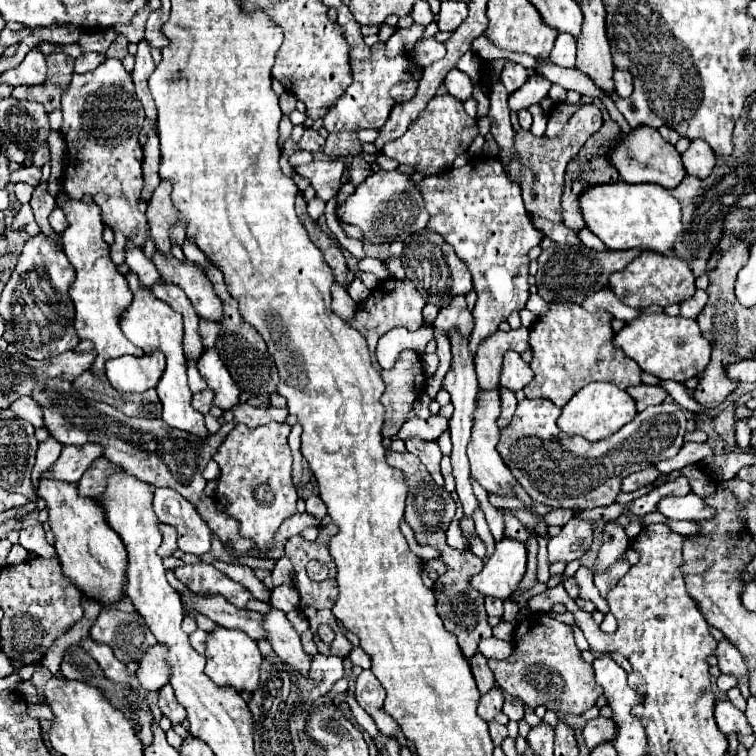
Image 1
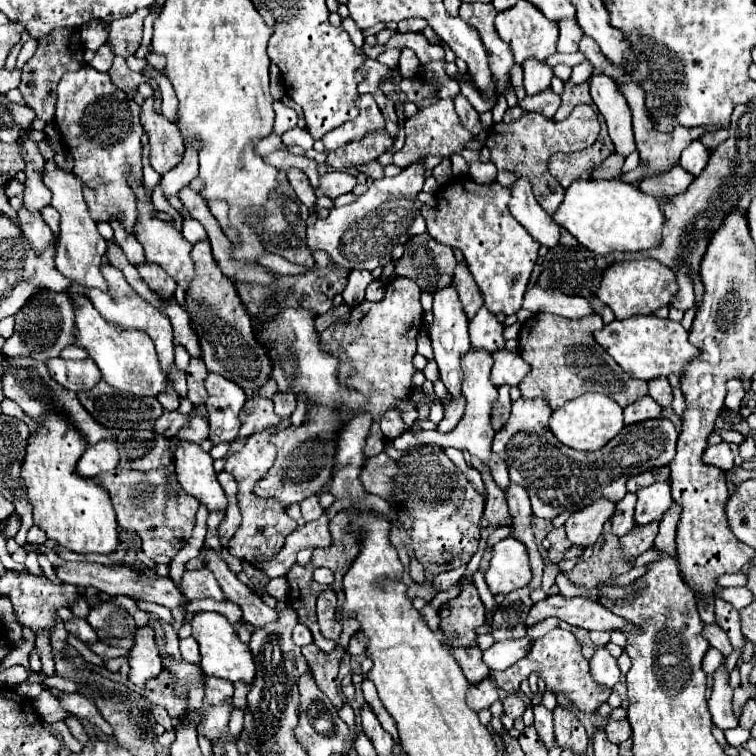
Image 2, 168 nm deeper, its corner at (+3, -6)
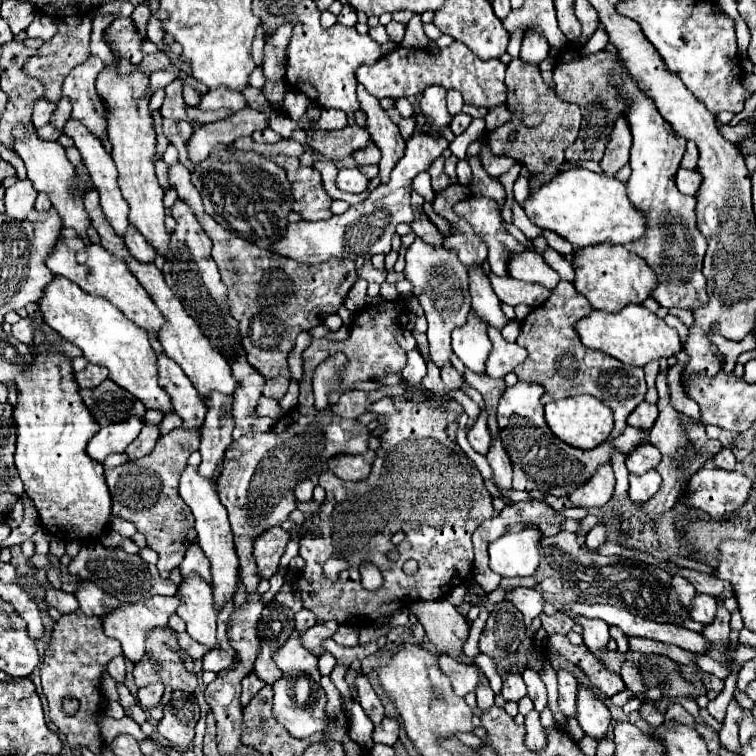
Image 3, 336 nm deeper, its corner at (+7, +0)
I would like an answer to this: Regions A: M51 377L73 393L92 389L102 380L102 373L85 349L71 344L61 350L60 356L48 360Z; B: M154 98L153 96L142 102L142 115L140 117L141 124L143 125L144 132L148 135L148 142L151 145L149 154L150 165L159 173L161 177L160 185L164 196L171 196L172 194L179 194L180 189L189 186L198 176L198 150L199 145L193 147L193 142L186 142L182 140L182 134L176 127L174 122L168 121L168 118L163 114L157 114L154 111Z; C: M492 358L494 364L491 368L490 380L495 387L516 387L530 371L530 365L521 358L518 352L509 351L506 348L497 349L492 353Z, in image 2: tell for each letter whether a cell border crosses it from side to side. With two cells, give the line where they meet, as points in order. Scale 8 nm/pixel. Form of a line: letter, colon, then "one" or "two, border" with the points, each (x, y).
A: two, border (60, 356), (66, 359), (87, 358)
B: two, border (186, 145), (183, 148), (183, 156), (180, 162), (161, 175)
C: one

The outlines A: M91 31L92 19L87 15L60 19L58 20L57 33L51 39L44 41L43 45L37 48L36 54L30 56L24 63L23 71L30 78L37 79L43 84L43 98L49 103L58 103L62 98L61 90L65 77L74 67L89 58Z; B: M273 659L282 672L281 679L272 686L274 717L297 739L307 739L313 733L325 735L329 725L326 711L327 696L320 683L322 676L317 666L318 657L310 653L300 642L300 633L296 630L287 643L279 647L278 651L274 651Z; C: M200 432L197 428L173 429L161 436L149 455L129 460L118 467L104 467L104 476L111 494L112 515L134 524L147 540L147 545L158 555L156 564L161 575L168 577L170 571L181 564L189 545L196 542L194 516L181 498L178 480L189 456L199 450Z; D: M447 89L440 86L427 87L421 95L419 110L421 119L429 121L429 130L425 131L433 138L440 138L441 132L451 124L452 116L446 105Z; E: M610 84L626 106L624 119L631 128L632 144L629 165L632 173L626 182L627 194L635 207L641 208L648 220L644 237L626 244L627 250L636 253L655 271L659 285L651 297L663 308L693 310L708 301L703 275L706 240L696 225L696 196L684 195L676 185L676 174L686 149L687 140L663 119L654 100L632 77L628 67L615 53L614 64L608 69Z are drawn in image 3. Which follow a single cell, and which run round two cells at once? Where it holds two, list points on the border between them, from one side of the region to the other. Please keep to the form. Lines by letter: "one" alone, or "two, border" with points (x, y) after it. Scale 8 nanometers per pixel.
A: one
B: one
C: one
D: one
E: one

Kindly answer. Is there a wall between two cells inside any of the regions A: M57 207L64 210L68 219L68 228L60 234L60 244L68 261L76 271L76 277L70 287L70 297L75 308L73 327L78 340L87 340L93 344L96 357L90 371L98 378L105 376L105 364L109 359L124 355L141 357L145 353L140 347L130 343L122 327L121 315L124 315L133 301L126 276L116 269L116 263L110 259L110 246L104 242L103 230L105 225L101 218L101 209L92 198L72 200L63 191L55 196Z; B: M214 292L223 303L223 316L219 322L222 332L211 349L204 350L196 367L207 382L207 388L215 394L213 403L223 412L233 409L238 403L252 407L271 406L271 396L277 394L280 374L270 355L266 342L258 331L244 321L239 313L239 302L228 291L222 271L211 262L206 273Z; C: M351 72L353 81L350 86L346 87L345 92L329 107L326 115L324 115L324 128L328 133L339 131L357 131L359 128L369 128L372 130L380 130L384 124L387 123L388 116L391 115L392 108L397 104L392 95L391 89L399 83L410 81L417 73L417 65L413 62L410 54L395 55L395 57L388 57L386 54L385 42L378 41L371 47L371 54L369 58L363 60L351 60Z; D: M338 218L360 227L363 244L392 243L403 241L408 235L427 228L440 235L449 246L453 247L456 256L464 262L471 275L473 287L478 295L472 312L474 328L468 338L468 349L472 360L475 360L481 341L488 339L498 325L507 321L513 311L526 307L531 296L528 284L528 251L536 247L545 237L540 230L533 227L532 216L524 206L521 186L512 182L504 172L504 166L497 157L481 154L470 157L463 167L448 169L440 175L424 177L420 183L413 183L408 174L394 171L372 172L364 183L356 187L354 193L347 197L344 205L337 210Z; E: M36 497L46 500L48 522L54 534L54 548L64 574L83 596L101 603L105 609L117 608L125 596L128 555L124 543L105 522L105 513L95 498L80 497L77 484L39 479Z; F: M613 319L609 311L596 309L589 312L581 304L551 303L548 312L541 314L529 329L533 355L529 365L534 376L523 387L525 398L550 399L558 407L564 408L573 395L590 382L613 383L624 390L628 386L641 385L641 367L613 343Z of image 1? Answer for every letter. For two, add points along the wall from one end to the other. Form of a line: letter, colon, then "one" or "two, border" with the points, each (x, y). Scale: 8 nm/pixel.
A: one
B: two, border (214, 346), (231, 379), (240, 391), (238, 396), (239, 402)
C: one
D: two, border (417, 184), (417, 189), (423, 201), (423, 208), (428, 215), (427, 227)
E: one
F: one

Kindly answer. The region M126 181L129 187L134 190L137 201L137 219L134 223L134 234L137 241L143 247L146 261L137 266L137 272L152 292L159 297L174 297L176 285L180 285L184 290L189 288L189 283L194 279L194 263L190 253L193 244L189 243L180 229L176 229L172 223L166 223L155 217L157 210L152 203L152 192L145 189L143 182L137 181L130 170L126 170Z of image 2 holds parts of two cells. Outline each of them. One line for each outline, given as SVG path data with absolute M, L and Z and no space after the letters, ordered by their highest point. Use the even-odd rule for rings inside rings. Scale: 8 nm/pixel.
M126 170L126 181L129 187L134 190L135 200L137 201L137 219L134 223L134 234L137 241L143 247L145 258L149 262L162 267L169 277L180 285L184 290L189 288L189 283L194 279L194 263L190 253L193 244L189 243L180 229L176 229L172 223L166 223L155 217L157 210L152 203L152 192L145 189L143 182L137 181L130 170Z
M146 260L144 264L136 267L139 276L146 285L152 290L152 292L158 294L159 297L174 297L176 283L167 275L167 272L164 271L159 265L153 264Z

